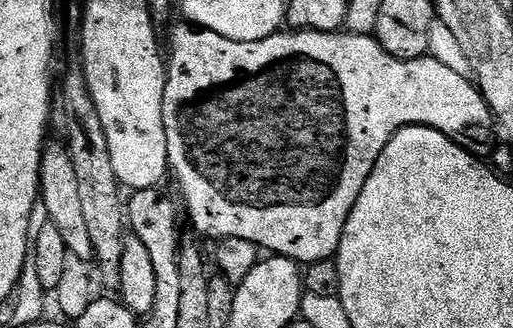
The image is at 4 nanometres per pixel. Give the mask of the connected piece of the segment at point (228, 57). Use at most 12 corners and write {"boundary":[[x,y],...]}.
{"boundary":[[174,25],[189,218],[336,255],[387,144],[492,155],[480,89],[367,34]]}

